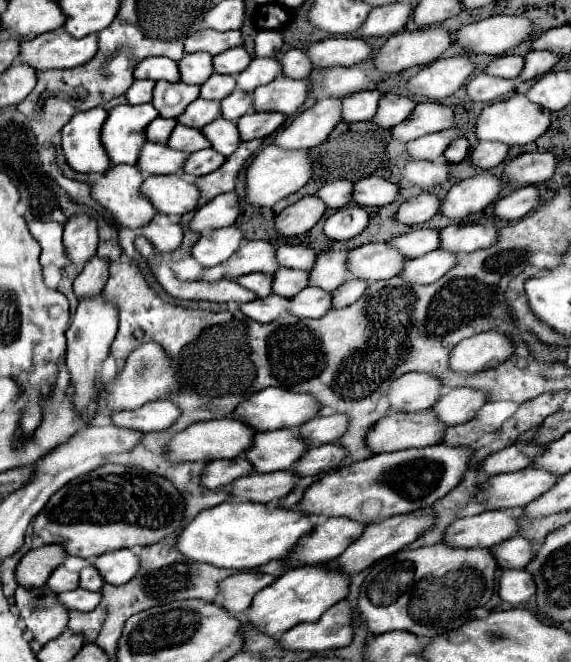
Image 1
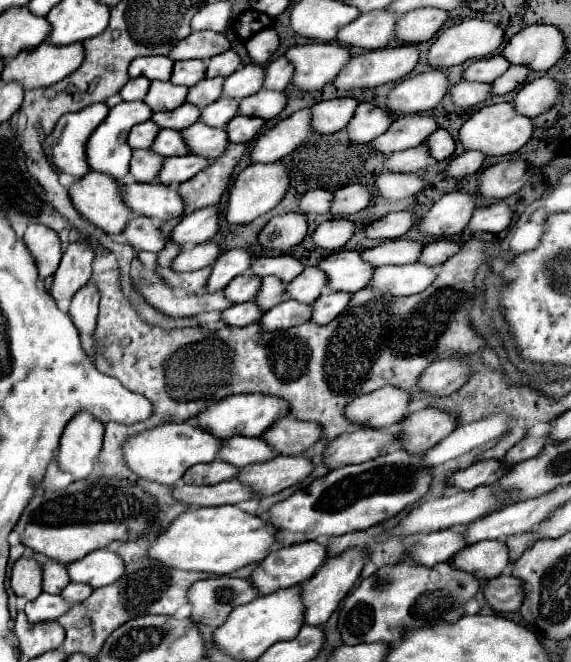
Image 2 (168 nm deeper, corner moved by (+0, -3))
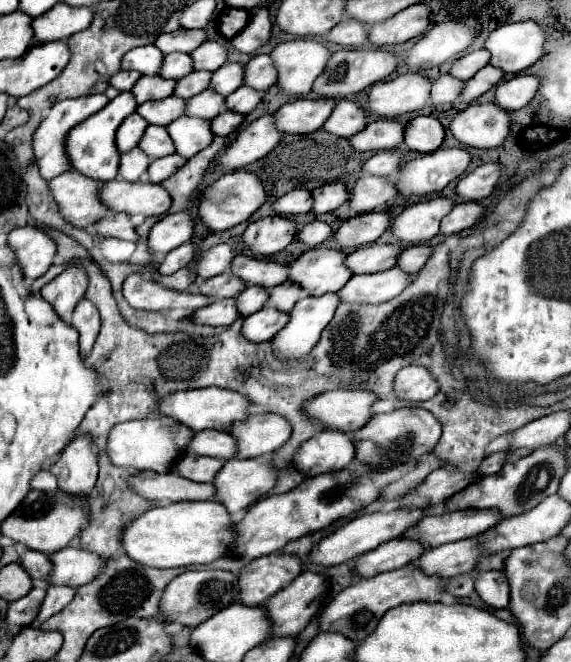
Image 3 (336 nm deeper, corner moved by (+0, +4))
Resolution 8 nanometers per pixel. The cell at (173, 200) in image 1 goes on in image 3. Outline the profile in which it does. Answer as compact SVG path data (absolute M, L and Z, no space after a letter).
M121 178L105 182L99 188L99 200L109 210L125 212L129 216L133 214L161 216L171 206L171 196L161 184L127 182Z

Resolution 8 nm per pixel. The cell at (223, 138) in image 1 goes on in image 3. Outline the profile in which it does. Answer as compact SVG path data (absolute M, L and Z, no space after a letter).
M179 116L167 126L167 132L175 144L175 152L183 158L195 156L199 150L207 148L213 138L209 122L191 116Z

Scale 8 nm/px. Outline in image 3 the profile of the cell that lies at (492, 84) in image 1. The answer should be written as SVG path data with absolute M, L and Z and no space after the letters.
M441 74L439 78L433 78L431 102L437 106L453 104L459 100L459 90L463 90L463 80L449 78L449 74Z

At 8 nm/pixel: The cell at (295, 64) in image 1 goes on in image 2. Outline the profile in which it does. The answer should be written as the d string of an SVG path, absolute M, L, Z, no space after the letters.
M279 57L267 65L267 75L265 75L265 89L271 91L285 91L285 87L291 83L295 73L295 67L287 57Z

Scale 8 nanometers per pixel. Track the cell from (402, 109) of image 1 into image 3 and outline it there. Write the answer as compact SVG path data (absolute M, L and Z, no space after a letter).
M339 100L331 112L331 116L325 120L323 130L335 134L335 136L343 136L343 138L351 138L353 134L357 134L357 130L363 130L367 124L367 118L363 114L363 110L351 102L351 100Z

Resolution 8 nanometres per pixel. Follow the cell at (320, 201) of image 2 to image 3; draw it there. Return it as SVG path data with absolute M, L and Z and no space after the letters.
M295 188L273 202L273 212L277 216L295 216L305 214L309 210L311 210L311 194L303 188Z

